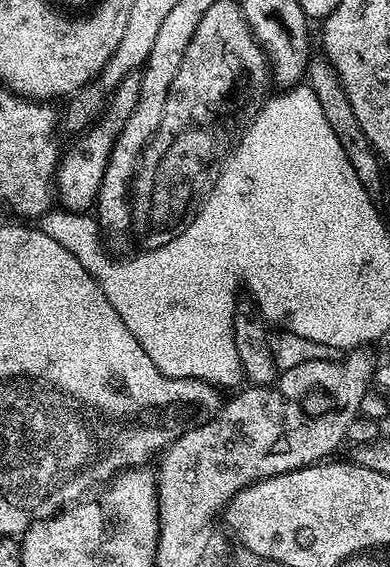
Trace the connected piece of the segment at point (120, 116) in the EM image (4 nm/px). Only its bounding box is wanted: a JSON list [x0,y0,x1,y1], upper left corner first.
[55,72,141,212]

